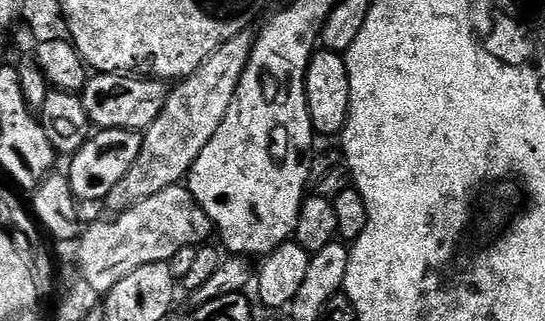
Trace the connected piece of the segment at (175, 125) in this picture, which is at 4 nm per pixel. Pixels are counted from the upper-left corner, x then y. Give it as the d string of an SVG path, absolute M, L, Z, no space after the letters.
M248 29L232 36L232 40L224 40L224 44L220 44L220 48L216 48L216 52L212 52L212 56L208 56L208 60L204 60L204 64L200 64L200 68L196 68L192 76L181 79L171 89L160 116L156 116L153 124L142 134L140 156L136 156L124 180L120 180L120 184L116 184L116 188L112 188L112 192L108 192L104 200L104 206L107 206L110 212L123 214L136 204L140 204L140 200L148 200L148 196L156 196L156 192L164 192L164 188L179 185L189 175L192 164L196 164L196 156L204 152L204 144L208 144L208 140L216 136L216 128L220 128L220 120L224 120L224 116L228 116L228 108L232 108L232 100L236 96L240 76L244 76L244 68L252 56L255 37L255 31Z

